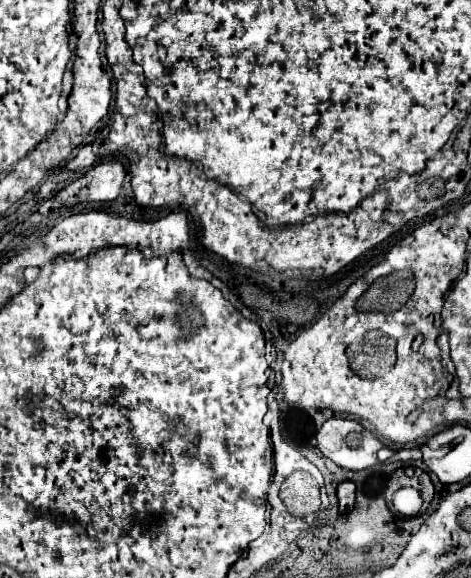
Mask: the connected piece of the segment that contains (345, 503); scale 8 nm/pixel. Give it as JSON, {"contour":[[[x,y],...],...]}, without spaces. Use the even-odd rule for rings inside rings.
{"contour":[[[345,481],[337,487],[337,499],[339,499],[339,509],[343,513],[349,513],[355,503],[355,483]]]}

